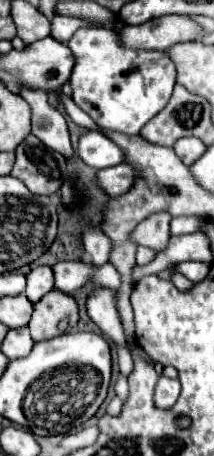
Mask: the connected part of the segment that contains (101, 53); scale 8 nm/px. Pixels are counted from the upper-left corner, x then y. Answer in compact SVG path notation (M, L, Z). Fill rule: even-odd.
M88 26L78 28L74 32L74 36L70 38L68 46L76 56L76 66L74 66L72 76L70 76L70 84L72 84L72 90L74 90L72 98L86 114L90 114L90 118L100 128L118 130L118 132L124 132L124 134L138 134L140 128L152 116L156 116L164 108L164 104L170 100L174 84L176 84L176 66L168 58L168 52L122 48L116 32L104 30L104 28L88 28Z

